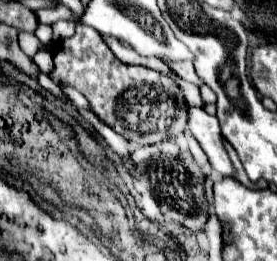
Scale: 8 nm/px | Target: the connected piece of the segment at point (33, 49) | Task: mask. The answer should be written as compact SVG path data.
M20 31L18 33L18 43L20 43L20 49L32 59L40 49L46 49L46 51L54 51L54 45L44 45L42 41L38 41L38 37L34 37L32 33L24 33Z

